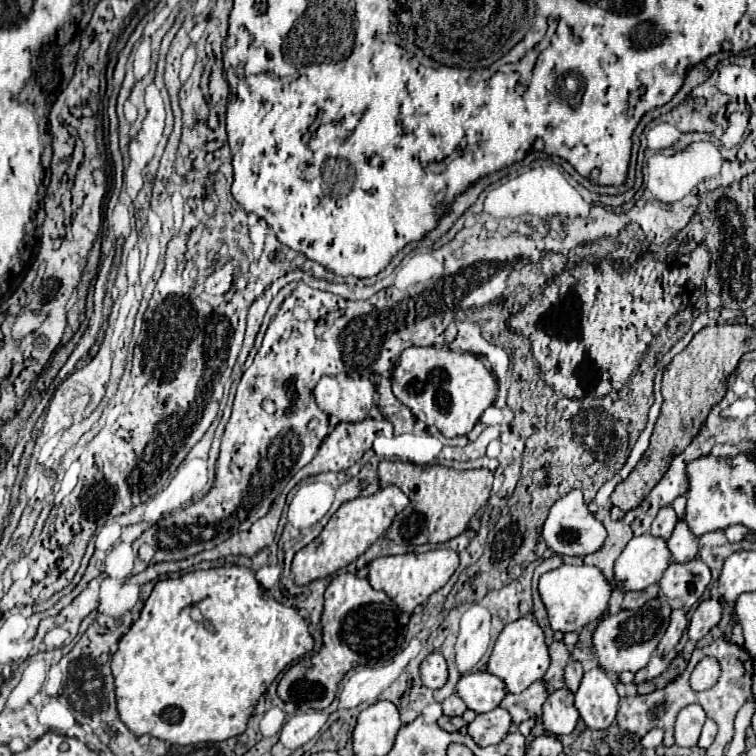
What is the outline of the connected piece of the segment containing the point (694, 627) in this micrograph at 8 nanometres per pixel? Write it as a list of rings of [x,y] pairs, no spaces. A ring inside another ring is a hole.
[[[718,598],[702,600],[690,618],[690,626],[688,626],[690,640],[698,642],[702,636],[708,634],[712,626],[720,622],[720,618],[722,618],[722,600]]]

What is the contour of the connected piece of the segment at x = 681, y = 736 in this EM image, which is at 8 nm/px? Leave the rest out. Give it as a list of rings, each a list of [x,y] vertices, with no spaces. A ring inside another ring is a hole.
[[[690,704],[676,718],[676,746],[696,746],[706,714],[700,704]]]

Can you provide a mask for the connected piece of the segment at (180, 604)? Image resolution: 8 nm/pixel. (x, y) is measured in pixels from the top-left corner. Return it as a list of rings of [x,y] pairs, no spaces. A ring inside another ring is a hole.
[[[220,566],[210,570],[194,570],[178,578],[166,578],[156,582],[150,598],[146,600],[140,618],[130,626],[130,630],[120,638],[118,650],[112,656],[112,674],[116,678],[116,702],[120,720],[136,734],[150,734],[154,738],[166,740],[170,744],[196,744],[196,742],[224,742],[232,736],[238,736],[246,730],[246,722],[254,712],[258,698],[266,692],[266,688],[274,682],[274,678],[294,660],[302,658],[306,652],[312,652],[314,640],[308,632],[306,620],[298,614],[296,608],[288,608],[276,602],[268,592],[256,582],[254,572],[244,566]]]

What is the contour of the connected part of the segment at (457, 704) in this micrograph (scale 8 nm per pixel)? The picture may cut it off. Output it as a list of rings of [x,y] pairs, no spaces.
[[[452,694],[450,698],[446,698],[442,702],[442,708],[444,708],[444,714],[448,714],[448,716],[462,716],[468,710],[468,706],[464,704],[464,700],[458,694]]]

